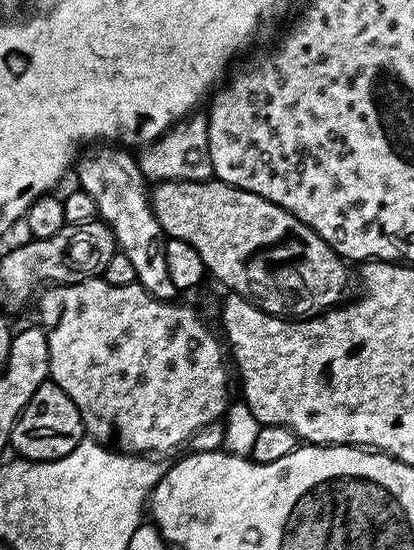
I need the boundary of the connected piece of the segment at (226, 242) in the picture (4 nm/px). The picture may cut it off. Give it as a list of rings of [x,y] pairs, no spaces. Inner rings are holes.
[[[216,179],[158,181],[152,186],[151,200],[155,219],[159,219],[159,227],[163,227],[166,238],[174,237],[183,239],[183,243],[191,243],[191,247],[203,255],[210,278],[222,281],[229,293],[246,297],[263,312],[286,319],[308,319],[342,304],[345,288],[349,285],[346,262],[318,233],[311,231],[307,223],[283,211],[283,207]]]

